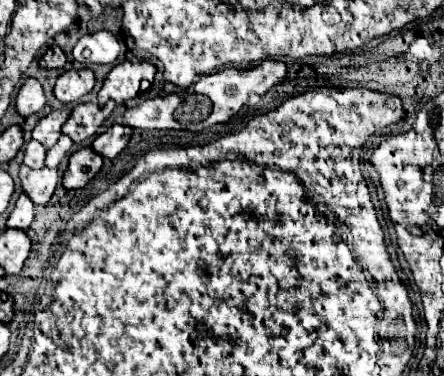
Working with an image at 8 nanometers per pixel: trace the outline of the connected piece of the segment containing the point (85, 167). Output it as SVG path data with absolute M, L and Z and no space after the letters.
M92 147L78 149L68 163L68 169L64 173L64 187L66 189L80 189L84 187L104 165L104 159L94 153Z

